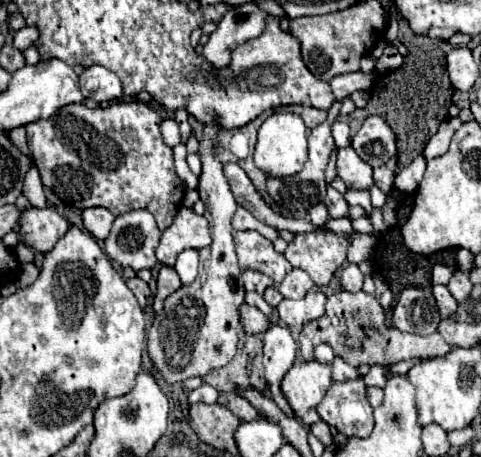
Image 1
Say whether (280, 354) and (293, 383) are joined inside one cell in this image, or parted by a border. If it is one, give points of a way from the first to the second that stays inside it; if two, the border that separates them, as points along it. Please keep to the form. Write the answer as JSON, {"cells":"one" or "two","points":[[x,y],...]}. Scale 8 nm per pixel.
{"cells":"two","points":[[298,359],[290,367],[288,373],[284,375],[284,380],[281,384],[282,393],[284,393],[284,397],[286,397],[294,411]]}

